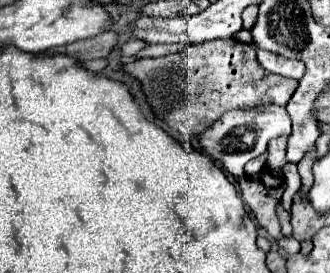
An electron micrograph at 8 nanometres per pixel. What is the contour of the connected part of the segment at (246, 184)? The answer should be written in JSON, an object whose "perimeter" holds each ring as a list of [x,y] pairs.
{"perimeter":[[[263,169],[255,177],[239,177],[237,179],[241,185],[241,195],[251,213],[255,215],[257,223],[273,237],[273,239],[283,239],[277,215],[275,215],[275,205],[279,203],[279,195],[285,191],[285,179]]]}

